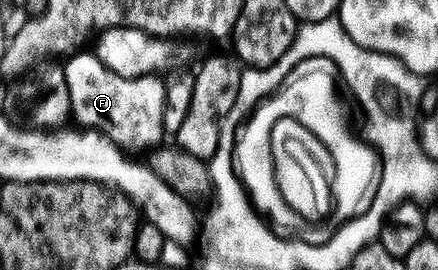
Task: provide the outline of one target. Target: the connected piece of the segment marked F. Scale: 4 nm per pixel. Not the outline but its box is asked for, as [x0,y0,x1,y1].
[63,51,166,151]

